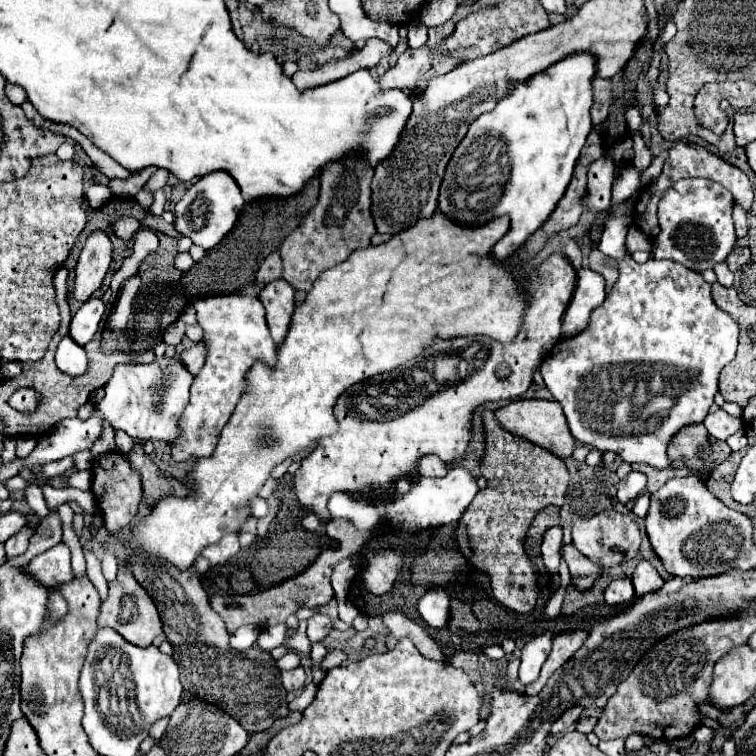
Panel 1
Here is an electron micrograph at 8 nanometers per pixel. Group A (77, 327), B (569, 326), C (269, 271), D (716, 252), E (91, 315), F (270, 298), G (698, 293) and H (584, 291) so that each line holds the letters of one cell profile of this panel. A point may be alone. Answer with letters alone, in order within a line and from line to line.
A E
B H
C
D
F
G

